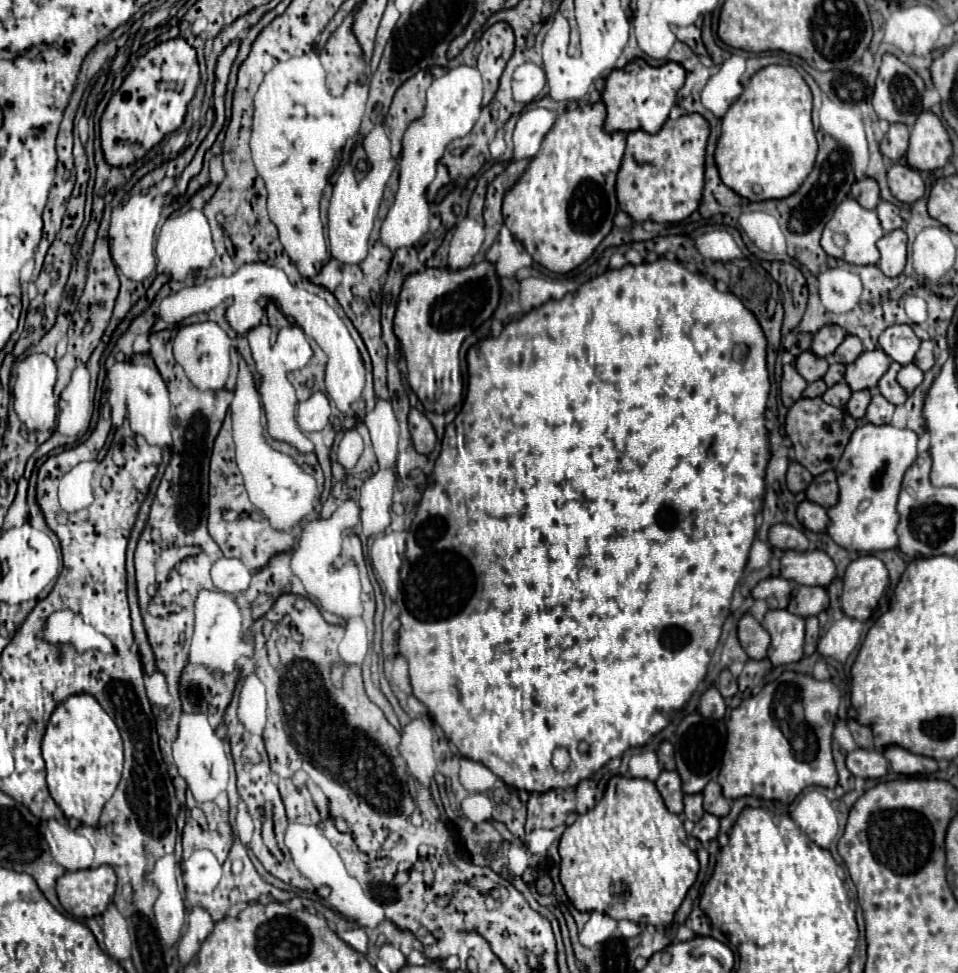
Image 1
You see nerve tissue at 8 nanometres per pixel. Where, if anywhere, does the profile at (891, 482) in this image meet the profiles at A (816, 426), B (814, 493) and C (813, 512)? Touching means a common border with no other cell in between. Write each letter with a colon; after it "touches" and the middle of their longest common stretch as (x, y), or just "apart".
A: touches (845, 447)
B: touches (838, 490)
C: touches (829, 520)

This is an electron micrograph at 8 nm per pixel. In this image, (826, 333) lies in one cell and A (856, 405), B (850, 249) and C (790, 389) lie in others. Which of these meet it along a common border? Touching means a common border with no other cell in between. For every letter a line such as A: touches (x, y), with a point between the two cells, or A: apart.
A: apart
B: apart
C: apart

